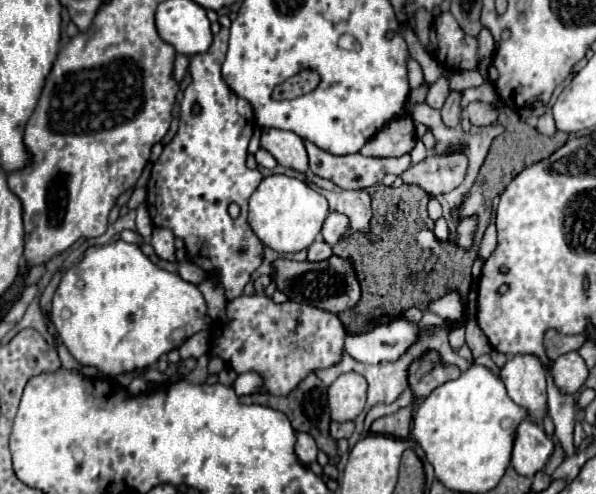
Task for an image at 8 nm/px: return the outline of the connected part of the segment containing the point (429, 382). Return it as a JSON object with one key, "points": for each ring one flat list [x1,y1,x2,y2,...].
{"points":[[424,352,408,366,408,386,414,394,414,400,424,400,440,384,460,376,458,366,440,364,438,352]]}

